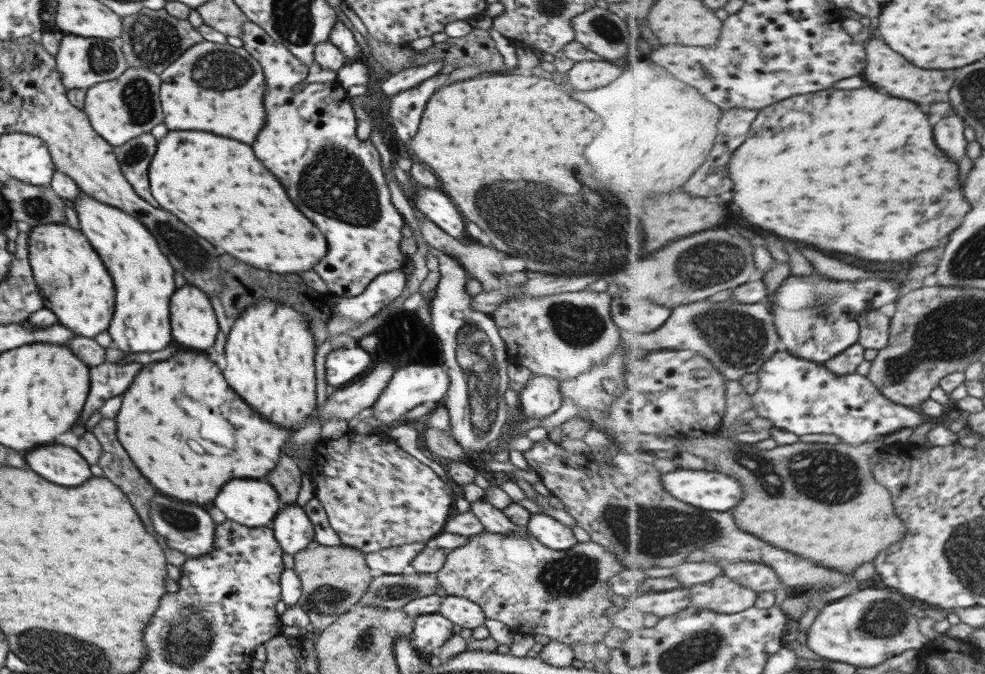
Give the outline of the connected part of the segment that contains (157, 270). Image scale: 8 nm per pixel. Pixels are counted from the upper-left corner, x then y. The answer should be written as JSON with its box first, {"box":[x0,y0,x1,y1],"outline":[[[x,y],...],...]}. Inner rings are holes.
{"box":[72,192,175,354],"outline":[[[81,192],[72,203],[81,234],[85,235],[112,278],[114,311],[106,330],[113,340],[111,346],[126,354],[157,352],[165,348],[171,340],[169,297],[175,290],[174,270],[168,258],[159,250],[149,230],[131,215]]]}

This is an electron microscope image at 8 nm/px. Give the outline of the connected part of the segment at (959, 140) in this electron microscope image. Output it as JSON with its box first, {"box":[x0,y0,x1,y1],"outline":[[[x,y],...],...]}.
{"box":[935,114,967,160],"outline":[[[957,114],[949,115],[949,118],[943,118],[935,126],[935,138],[937,144],[953,158],[961,160],[967,154],[967,140],[965,140],[964,118]]]}

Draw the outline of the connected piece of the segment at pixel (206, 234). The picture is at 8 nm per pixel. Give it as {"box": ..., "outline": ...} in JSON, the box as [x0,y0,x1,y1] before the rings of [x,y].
{"box":[149,130,327,272],"outline":[[[173,130],[157,142],[157,152],[149,162],[149,190],[155,202],[177,216],[197,236],[209,240],[213,246],[223,244],[225,254],[271,272],[303,272],[319,260],[327,250],[323,234],[287,200],[283,186],[255,160],[247,144],[205,134],[197,130]]]}

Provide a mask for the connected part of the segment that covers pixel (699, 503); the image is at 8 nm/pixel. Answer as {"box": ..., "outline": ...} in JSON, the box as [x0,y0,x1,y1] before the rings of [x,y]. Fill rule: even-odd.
{"box":[662,470,743,513],"outline":[[[675,470],[662,476],[662,483],[678,500],[714,513],[731,511],[743,498],[741,484],[719,472]]]}

